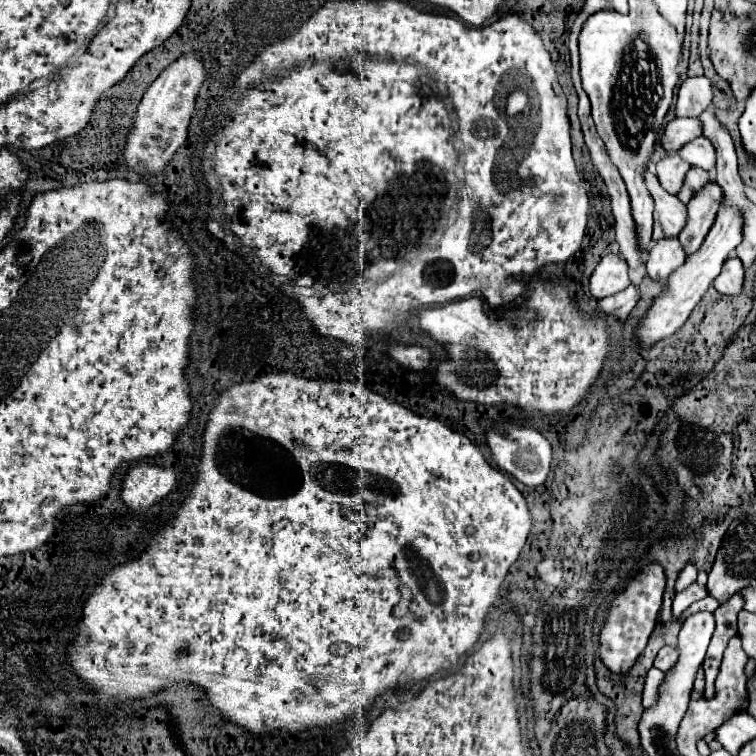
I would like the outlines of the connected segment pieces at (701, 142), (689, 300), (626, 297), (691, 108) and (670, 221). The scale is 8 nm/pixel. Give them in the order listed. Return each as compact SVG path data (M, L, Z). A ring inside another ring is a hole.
M697 137L679 149L679 155L693 167L711 171L715 167L715 149L707 137Z
M723 205L719 207L717 219L709 231L709 235L705 237L705 243L701 245L701 249L693 255L689 255L689 259L685 261L683 267L679 267L671 277L669 277L669 289L665 289L651 305L651 309L647 311L641 329L637 331L639 341L643 347L653 347L655 343L659 343L663 337L675 333L677 329L683 327L683 323L687 321L687 317L691 315L691 311L695 309L695 305L699 303L699 299L703 297L703 293L713 285L713 279L721 273L723 263L731 257L731 253L735 251L735 247L743 241L743 217L741 217L741 209L731 207L731 205Z
M629 285L621 293L613 293L605 299L601 299L599 311L603 315L615 315L619 321L623 321L623 319L627 319L627 315L631 313L631 309L635 307L637 301L639 301L639 289L635 285Z
M689 77L681 83L677 93L677 117L699 117L713 101L711 81L701 77Z
M651 167L645 171L645 183L655 199L653 241L661 241L665 237L677 237L685 227L687 207L679 201L677 195L665 193L665 189L661 189L661 183L657 181L657 173Z

